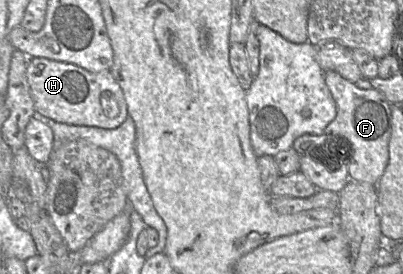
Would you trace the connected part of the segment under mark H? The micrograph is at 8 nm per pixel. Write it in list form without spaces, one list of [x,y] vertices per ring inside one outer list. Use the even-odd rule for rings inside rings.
[[[29,57],[26,77],[36,112],[55,122],[115,129],[128,115],[122,89],[109,70],[93,73],[71,63]]]

